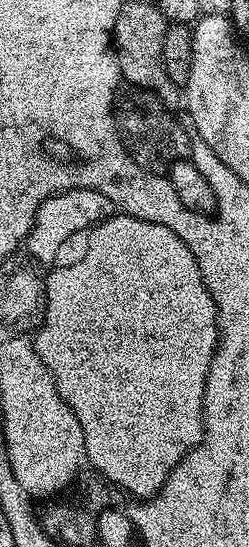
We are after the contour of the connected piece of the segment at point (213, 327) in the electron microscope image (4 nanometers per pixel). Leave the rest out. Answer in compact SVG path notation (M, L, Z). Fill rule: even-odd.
M123 217L123 221L107 221L107 225L91 237L87 257L83 257L75 269L55 273L51 279L50 300L51 313L47 313L47 329L43 329L43 337L39 337L39 353L43 353L43 361L55 369L63 397L75 405L75 413L79 413L79 421L83 421L83 429L87 429L87 449L91 449L91 461L95 461L107 477L115 477L119 485L127 485L127 489L131 489L131 499L156 497L173 467L177 467L179 453L183 453L187 445L195 445L195 441L199 441L199 408L205 399L205 379L213 363L215 348L219 345L219 312L213 295L209 295L209 287L205 287L205 281L199 281L199 269L195 269L191 253L187 253L187 249L183 249L183 245L179 245L167 229L159 229L159 223L143 225L143 221L127 221L127 217Z

